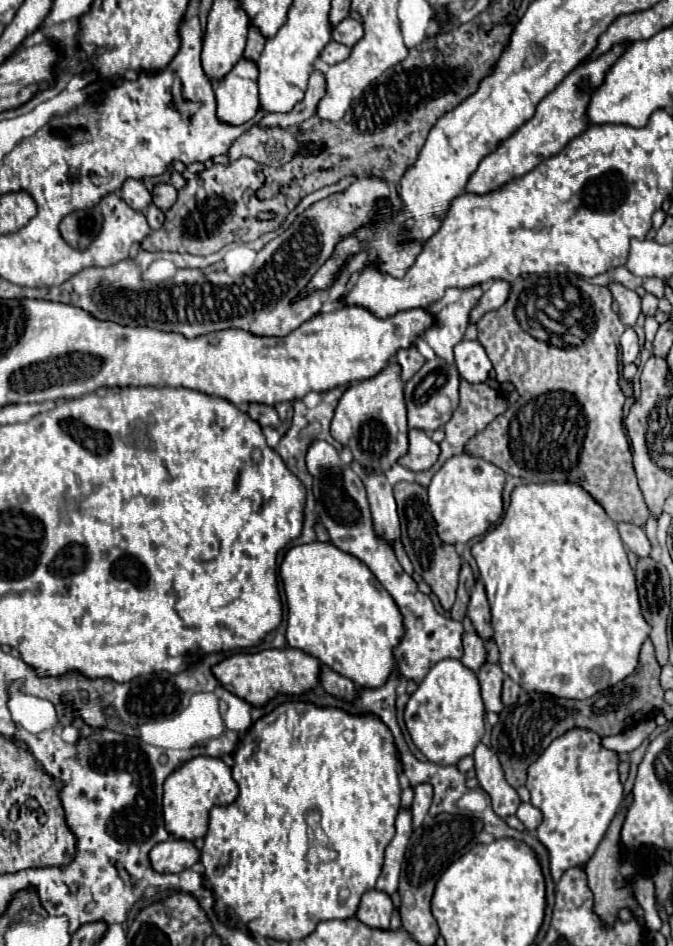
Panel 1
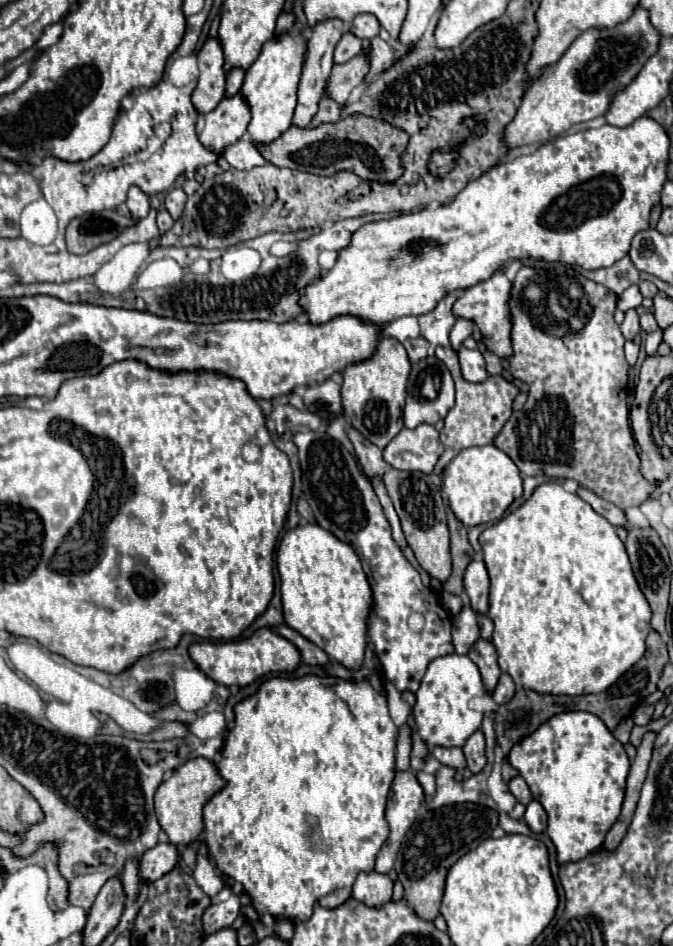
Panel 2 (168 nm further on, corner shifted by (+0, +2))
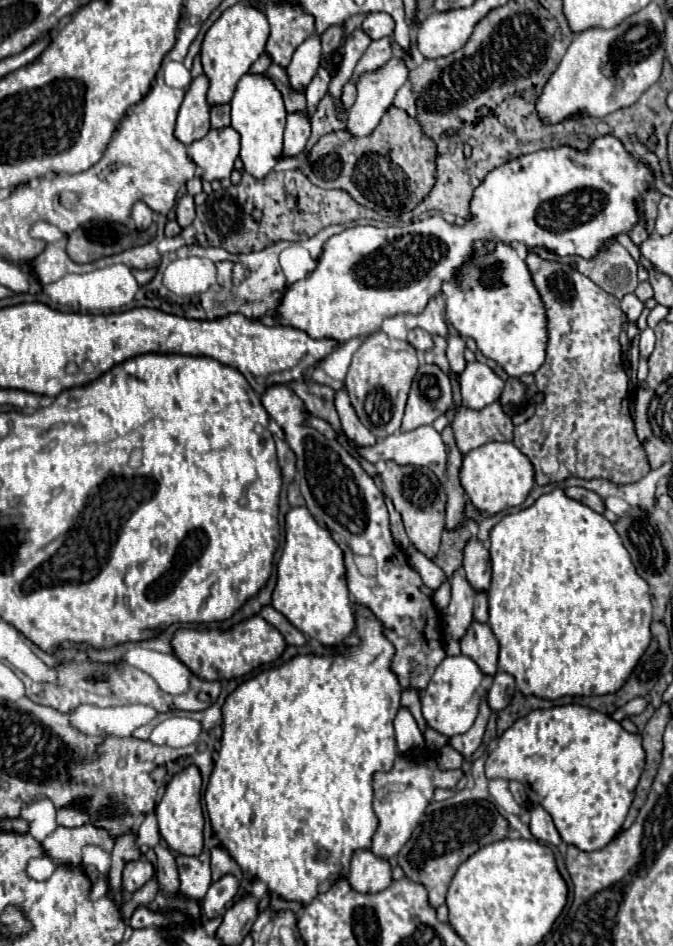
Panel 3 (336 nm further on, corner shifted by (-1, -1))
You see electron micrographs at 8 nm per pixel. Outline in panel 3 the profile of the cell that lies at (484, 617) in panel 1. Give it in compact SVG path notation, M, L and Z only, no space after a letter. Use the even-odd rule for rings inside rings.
M471 538L469 544L465 546L463 568L465 568L465 576L467 576L467 580L475 592L487 592L489 590L491 560L489 560L489 552L485 550L485 546L477 538Z

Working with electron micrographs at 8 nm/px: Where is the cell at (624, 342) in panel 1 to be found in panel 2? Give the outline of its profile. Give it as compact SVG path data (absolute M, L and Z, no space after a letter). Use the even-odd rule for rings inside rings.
M628 309L628 311L626 311L626 315L624 315L624 323L620 325L620 329L622 329L622 333L624 333L626 339L634 339L634 337L636 337L636 333L640 331L636 309Z

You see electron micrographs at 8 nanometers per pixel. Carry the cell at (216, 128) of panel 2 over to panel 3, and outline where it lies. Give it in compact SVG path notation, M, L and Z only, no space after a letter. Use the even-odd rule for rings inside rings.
M231 126L209 130L201 140L189 144L189 158L205 170L205 180L229 178L233 172L233 162L239 156L239 132Z

